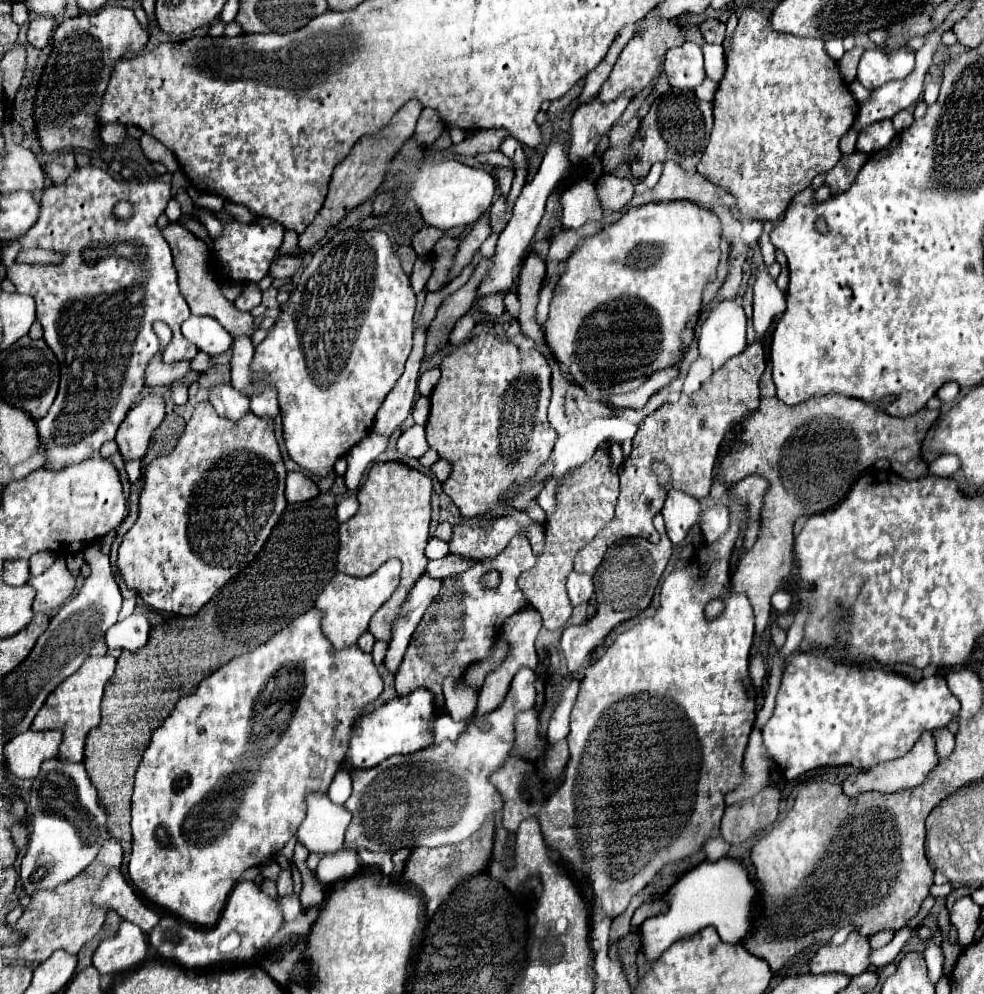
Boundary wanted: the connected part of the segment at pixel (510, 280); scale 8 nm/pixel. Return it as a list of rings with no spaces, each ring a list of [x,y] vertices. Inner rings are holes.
[[[566,130],[554,132],[550,142],[548,142],[548,148],[546,148],[546,154],[544,154],[544,160],[540,164],[538,174],[534,176],[532,182],[528,182],[522,188],[522,194],[518,196],[518,200],[514,204],[512,220],[508,222],[508,226],[500,234],[500,240],[498,240],[498,246],[496,246],[496,254],[494,254],[494,266],[490,268],[484,284],[478,288],[478,296],[496,294],[496,292],[502,292],[502,290],[506,292],[514,284],[514,268],[520,262],[520,258],[524,256],[524,250],[528,248],[528,244],[530,244],[530,240],[532,240],[532,236],[534,236],[534,232],[538,228],[538,222],[540,222],[540,218],[544,214],[546,198],[552,192],[552,188],[564,180],[564,176],[566,176],[566,172],[570,168],[570,158],[568,158],[566,148],[568,148],[566,146]]]

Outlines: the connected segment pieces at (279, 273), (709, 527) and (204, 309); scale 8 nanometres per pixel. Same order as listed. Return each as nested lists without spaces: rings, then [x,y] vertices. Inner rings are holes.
[[[278,256],[272,264],[270,264],[270,276],[272,278],[290,278],[294,276],[302,266],[302,260],[300,258],[294,258],[294,256]]]
[[[716,504],[704,510],[700,516],[700,528],[708,542],[718,540],[718,536],[722,536],[724,530],[728,528],[728,508],[722,504]]]
[[[170,224],[164,232],[166,242],[170,244],[172,256],[174,256],[174,266],[178,270],[178,284],[180,284],[180,292],[186,298],[192,314],[198,316],[212,316],[216,318],[232,336],[252,336],[254,334],[254,318],[248,312],[238,310],[230,300],[224,298],[220,286],[216,284],[212,270],[210,270],[210,256],[208,256],[208,248],[202,240],[198,240],[196,236],[192,236],[188,230],[184,230],[180,224]]]

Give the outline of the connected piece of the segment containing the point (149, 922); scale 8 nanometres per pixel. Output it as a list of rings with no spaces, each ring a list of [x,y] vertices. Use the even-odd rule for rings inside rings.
[[[112,868],[104,876],[92,896],[92,904],[96,908],[114,910],[120,918],[140,926],[146,934],[150,934],[150,930],[160,922],[160,914],[152,912],[148,906],[142,904],[142,900],[134,894],[118,868]]]

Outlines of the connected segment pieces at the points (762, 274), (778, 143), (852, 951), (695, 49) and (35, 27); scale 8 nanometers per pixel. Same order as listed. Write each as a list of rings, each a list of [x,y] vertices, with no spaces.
[[[760,264],[754,282],[754,330],[758,334],[758,340],[762,340],[772,320],[782,316],[784,310],[786,310],[784,292],[778,290],[774,278],[768,272],[768,266]]]
[[[746,8],[738,18],[738,26],[730,38],[726,72],[714,94],[712,136],[698,162],[698,174],[728,190],[742,218],[760,222],[778,220],[790,200],[810,186],[812,178],[836,166],[842,156],[838,142],[858,114],[858,102],[840,76],[836,60],[826,54],[824,40],[776,32],[772,30],[770,16],[772,12],[766,8]]]
[[[852,930],[844,944],[820,946],[816,956],[810,960],[810,972],[814,974],[842,972],[848,976],[856,976],[868,968],[870,964],[868,954],[870,954],[868,938],[858,934],[858,930]]]
[[[686,40],[680,46],[674,46],[666,54],[664,70],[672,88],[694,90],[706,76],[700,46],[692,40]]]
[[[36,16],[34,20],[30,20],[28,44],[32,44],[34,48],[44,48],[48,44],[48,40],[52,38],[54,26],[56,26],[54,16]]]

